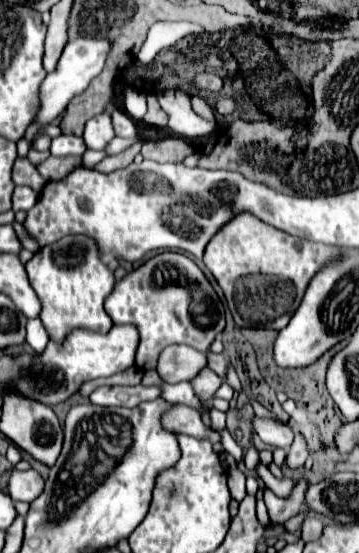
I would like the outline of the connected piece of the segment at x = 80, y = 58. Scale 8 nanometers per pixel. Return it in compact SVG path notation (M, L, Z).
M79 36L75 40L69 40L61 54L57 68L53 72L49 72L41 84L41 90L39 90L41 92L41 110L37 114L37 120L43 124L49 124L59 114L63 114L67 104L75 96L83 94L87 90L87 86L91 84L91 80L103 72L111 48L113 48L113 42L107 38L99 38L99 36Z

